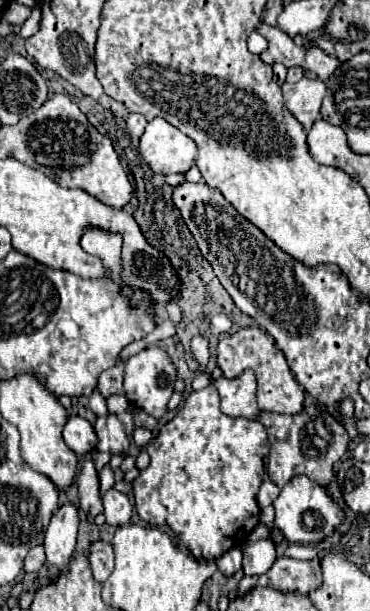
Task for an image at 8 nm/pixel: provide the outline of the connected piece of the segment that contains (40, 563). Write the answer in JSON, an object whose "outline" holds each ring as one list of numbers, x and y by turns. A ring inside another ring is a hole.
{"outline":[[35,546,29,550,27,558,25,558,25,572,39,572,41,568,45,566,45,552,43,552,43,546]]}

